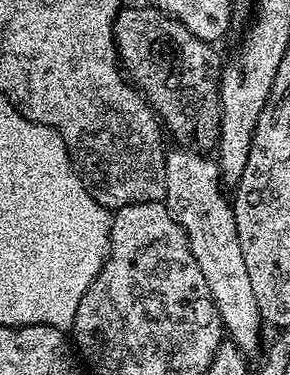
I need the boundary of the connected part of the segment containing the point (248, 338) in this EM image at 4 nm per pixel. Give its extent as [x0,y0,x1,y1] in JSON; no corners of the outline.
[164,147,264,354]

